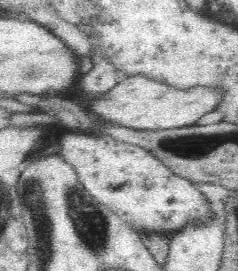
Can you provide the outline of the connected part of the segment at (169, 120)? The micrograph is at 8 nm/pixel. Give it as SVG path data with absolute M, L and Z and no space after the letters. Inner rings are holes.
M136 74L122 77L114 88L100 93L82 105L104 123L113 123L134 130L152 131L188 127L204 122L200 120L200 116L212 112L220 104L220 100L222 100L222 94L212 88L196 86L190 90L176 90L174 86Z

